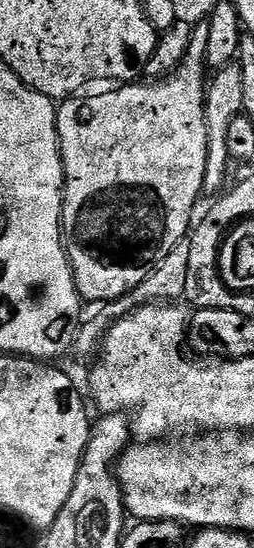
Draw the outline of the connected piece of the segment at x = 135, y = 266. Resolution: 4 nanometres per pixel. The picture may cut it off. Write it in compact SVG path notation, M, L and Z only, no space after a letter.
M208 20L201 21L193 26L193 34L191 35L191 43L189 44L189 53L183 59L183 63L177 68L176 73L172 73L169 77L164 79L154 80L152 83L145 83L149 85L141 85L142 83L125 83L120 87L113 87L110 93L101 93L98 97L89 97L86 101L77 101L81 99L65 99L57 105L57 138L59 139L59 147L61 148L61 162L63 163L63 171L65 172L65 194L63 195L63 211L61 212L61 240L65 247L65 254L71 263L71 271L75 275L75 287L79 291L82 302L89 303L89 301L99 301L98 303L106 303L110 301L117 301L123 296L127 296L133 292L133 289L139 287L148 276L159 267L163 259L171 254L179 239L190 236L191 230L189 224L191 223L192 208L199 197L202 196L205 187L205 172L207 171L207 123L205 122L205 91L207 88L207 66L205 63L205 56L207 55L207 42L210 35L210 25Z

